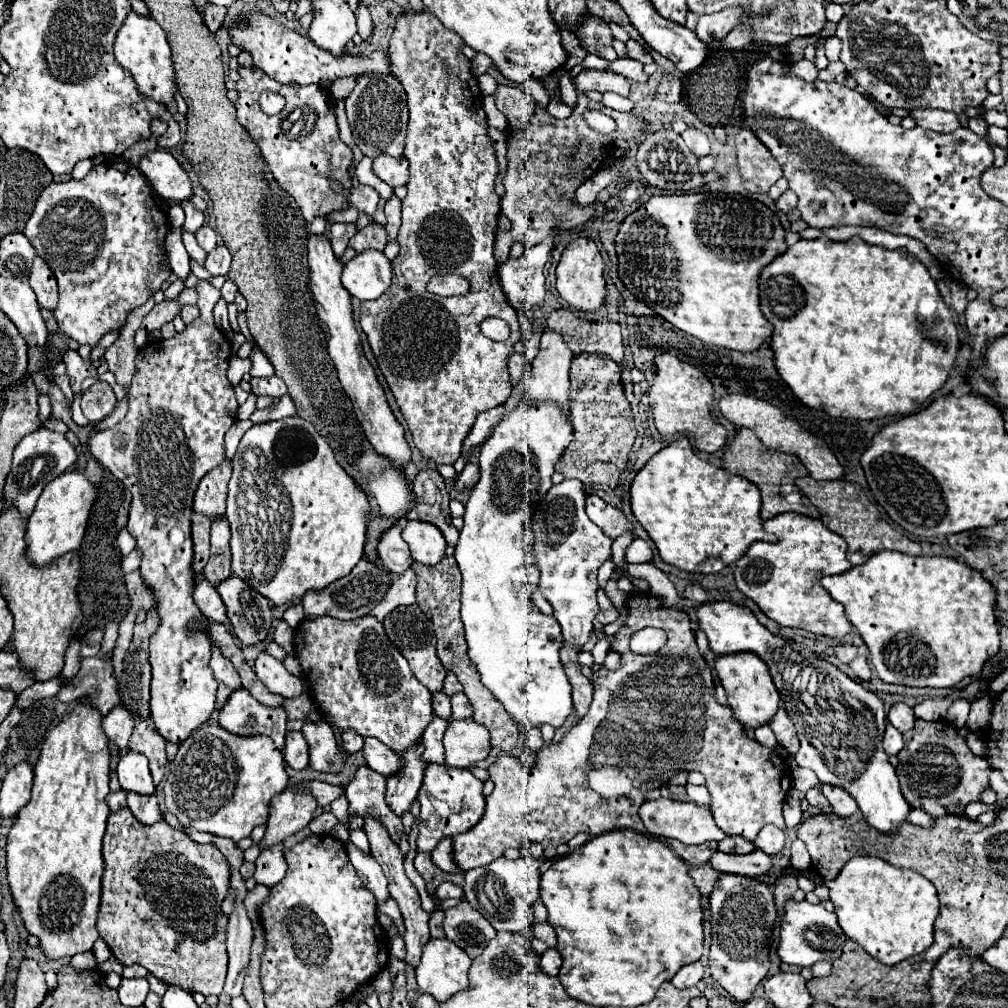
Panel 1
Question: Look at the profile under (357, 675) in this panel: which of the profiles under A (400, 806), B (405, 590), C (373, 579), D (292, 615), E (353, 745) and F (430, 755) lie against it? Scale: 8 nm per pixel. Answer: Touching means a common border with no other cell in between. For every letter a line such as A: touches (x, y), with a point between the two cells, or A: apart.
A: touches (410, 746)
B: touches (376, 618)
C: touches (335, 618)
D: touches (300, 622)
E: touches (355, 732)
F: touches (426, 727)

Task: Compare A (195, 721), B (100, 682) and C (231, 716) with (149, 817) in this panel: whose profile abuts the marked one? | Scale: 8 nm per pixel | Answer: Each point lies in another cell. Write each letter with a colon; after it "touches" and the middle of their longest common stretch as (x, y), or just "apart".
A: apart
B: apart
C: apart

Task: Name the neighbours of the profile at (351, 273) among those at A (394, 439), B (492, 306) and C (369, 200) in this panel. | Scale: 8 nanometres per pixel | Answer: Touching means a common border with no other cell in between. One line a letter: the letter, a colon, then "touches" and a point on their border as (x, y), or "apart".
A: touches (342, 284)
B: touches (387, 287)
C: apart

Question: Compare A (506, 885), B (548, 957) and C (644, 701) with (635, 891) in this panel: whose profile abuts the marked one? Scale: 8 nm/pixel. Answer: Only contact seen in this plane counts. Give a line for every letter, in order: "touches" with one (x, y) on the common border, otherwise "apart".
A: touches (538, 886)
B: touches (562, 959)
C: touches (620, 828)

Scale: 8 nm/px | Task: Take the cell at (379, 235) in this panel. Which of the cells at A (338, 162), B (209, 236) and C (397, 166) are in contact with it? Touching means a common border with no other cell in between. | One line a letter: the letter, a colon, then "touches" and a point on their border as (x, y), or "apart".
A: apart
B: apart
C: apart

